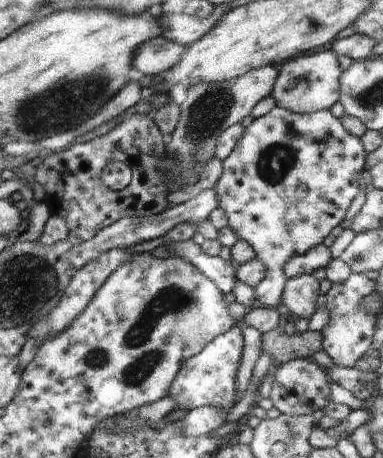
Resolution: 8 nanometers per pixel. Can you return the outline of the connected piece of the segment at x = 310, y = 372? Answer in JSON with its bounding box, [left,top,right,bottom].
[270,359,331,416]

